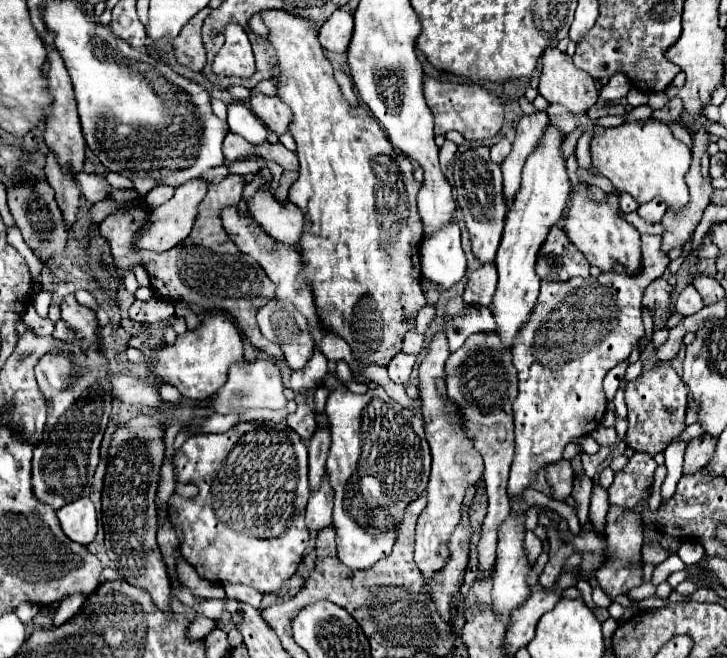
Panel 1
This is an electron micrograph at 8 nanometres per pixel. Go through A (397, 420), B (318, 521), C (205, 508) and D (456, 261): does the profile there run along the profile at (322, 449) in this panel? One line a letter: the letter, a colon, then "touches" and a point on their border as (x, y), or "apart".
A: touches (329, 449)
B: touches (321, 484)
C: touches (308, 467)
D: apart

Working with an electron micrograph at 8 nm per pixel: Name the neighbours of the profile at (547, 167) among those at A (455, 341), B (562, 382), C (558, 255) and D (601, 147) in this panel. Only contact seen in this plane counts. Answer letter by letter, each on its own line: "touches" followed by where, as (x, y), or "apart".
A: touches (495, 322)
B: touches (529, 314)
C: touches (536, 262)
D: apart

